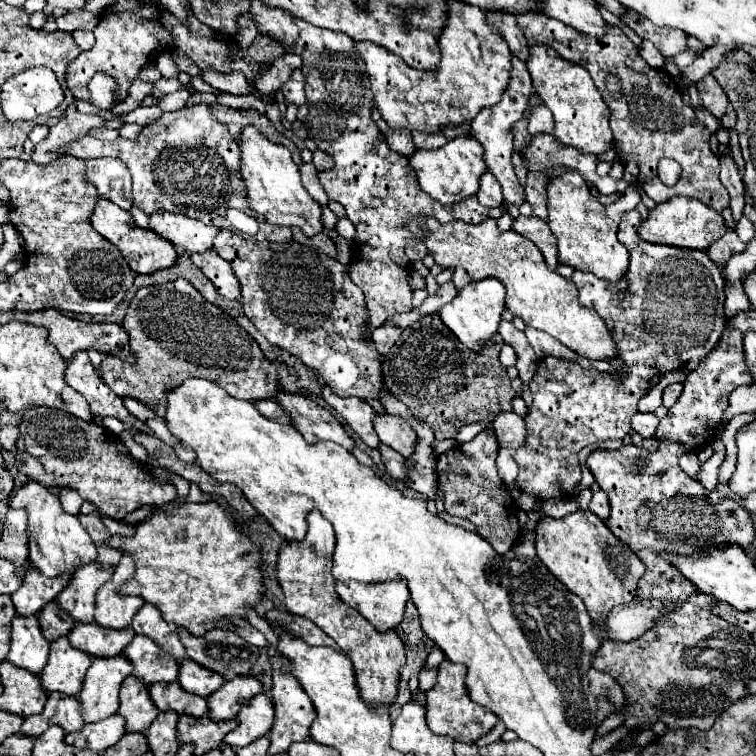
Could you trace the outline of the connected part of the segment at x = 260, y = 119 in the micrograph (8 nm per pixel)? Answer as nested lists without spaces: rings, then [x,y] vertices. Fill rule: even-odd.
[[[214,102],[214,104],[210,104],[210,112],[212,112],[212,116],[214,116],[218,122],[222,122],[222,124],[230,130],[230,134],[232,134],[232,138],[234,138],[236,142],[240,140],[240,132],[242,132],[244,126],[254,126],[254,128],[258,128],[268,140],[286,146],[286,148],[292,152],[294,162],[296,162],[298,166],[302,164],[300,150],[296,148],[296,144],[292,144],[284,134],[280,134],[280,132],[274,128],[274,124],[272,124],[264,114],[258,114],[254,108],[250,108],[250,110],[232,110],[232,108],[228,108],[228,106],[222,106],[222,104],[216,104],[216,102]]]

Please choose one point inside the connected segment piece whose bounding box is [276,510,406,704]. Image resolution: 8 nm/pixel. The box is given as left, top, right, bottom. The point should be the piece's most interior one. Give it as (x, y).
(304, 567)

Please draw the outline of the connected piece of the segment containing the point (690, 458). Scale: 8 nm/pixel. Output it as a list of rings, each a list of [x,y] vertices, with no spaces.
[[[688,452],[680,458],[680,468],[690,476],[690,478],[696,478],[700,474],[700,468],[702,468],[702,462],[698,460],[696,452]]]

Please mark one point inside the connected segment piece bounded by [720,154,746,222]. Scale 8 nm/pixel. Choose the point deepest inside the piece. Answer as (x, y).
(729, 172)

